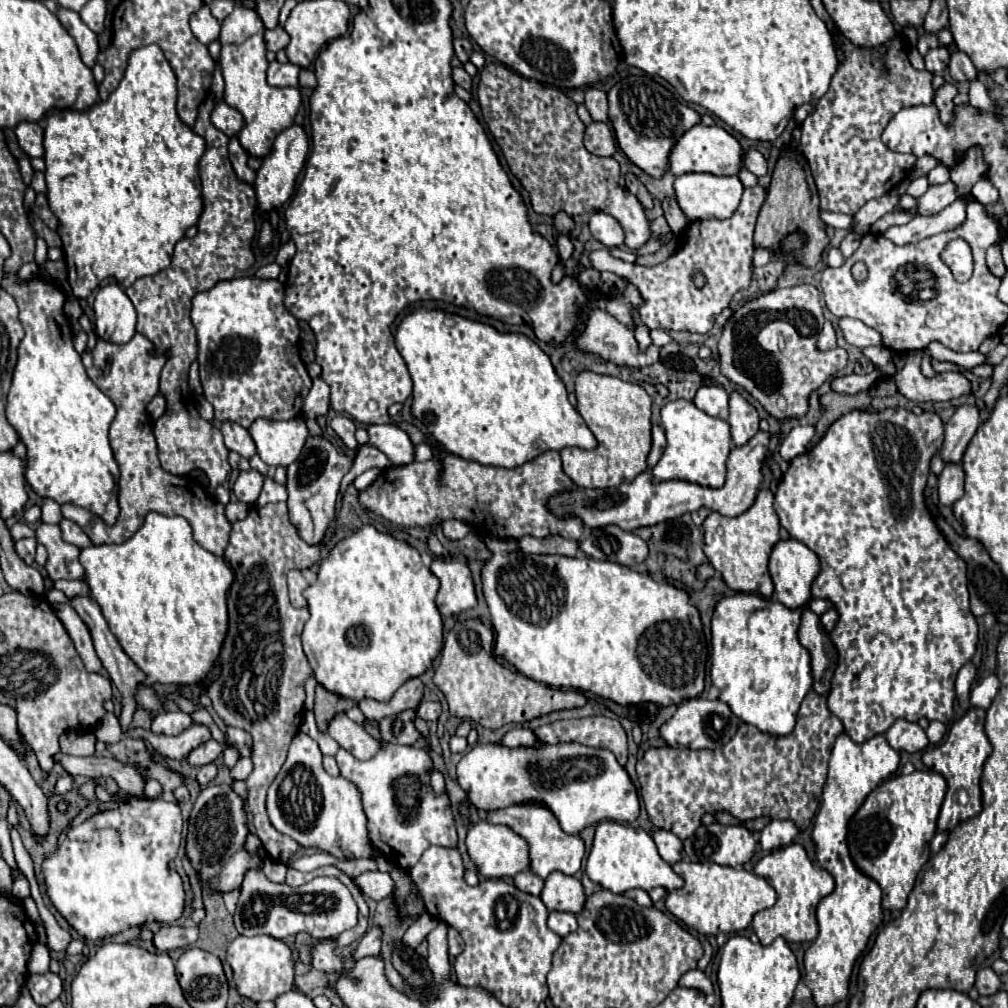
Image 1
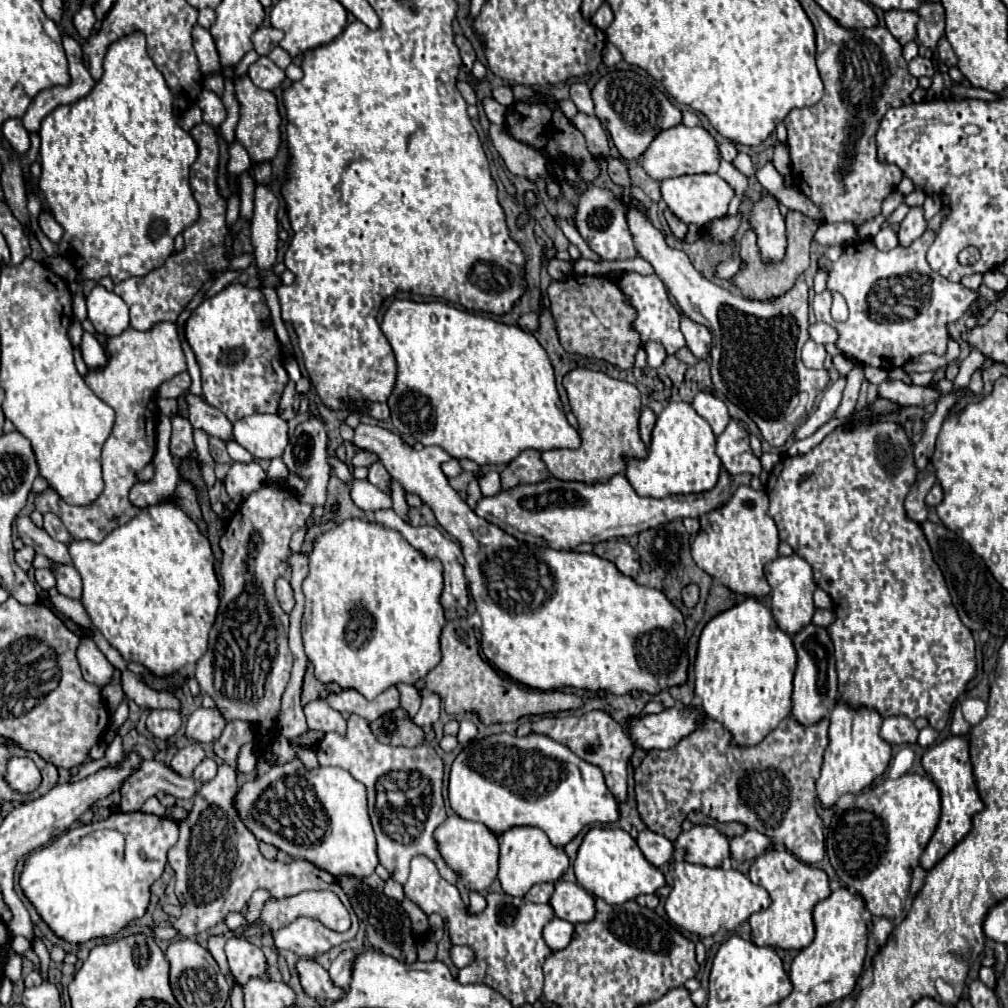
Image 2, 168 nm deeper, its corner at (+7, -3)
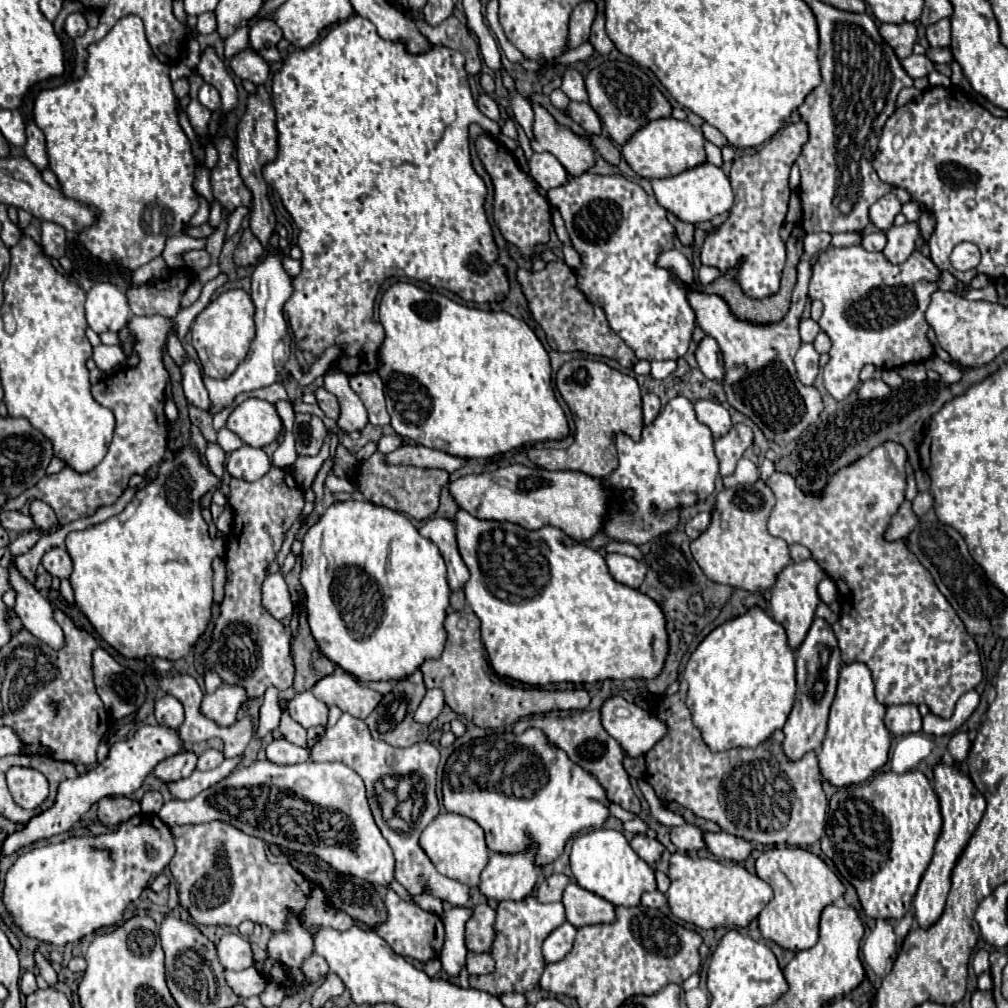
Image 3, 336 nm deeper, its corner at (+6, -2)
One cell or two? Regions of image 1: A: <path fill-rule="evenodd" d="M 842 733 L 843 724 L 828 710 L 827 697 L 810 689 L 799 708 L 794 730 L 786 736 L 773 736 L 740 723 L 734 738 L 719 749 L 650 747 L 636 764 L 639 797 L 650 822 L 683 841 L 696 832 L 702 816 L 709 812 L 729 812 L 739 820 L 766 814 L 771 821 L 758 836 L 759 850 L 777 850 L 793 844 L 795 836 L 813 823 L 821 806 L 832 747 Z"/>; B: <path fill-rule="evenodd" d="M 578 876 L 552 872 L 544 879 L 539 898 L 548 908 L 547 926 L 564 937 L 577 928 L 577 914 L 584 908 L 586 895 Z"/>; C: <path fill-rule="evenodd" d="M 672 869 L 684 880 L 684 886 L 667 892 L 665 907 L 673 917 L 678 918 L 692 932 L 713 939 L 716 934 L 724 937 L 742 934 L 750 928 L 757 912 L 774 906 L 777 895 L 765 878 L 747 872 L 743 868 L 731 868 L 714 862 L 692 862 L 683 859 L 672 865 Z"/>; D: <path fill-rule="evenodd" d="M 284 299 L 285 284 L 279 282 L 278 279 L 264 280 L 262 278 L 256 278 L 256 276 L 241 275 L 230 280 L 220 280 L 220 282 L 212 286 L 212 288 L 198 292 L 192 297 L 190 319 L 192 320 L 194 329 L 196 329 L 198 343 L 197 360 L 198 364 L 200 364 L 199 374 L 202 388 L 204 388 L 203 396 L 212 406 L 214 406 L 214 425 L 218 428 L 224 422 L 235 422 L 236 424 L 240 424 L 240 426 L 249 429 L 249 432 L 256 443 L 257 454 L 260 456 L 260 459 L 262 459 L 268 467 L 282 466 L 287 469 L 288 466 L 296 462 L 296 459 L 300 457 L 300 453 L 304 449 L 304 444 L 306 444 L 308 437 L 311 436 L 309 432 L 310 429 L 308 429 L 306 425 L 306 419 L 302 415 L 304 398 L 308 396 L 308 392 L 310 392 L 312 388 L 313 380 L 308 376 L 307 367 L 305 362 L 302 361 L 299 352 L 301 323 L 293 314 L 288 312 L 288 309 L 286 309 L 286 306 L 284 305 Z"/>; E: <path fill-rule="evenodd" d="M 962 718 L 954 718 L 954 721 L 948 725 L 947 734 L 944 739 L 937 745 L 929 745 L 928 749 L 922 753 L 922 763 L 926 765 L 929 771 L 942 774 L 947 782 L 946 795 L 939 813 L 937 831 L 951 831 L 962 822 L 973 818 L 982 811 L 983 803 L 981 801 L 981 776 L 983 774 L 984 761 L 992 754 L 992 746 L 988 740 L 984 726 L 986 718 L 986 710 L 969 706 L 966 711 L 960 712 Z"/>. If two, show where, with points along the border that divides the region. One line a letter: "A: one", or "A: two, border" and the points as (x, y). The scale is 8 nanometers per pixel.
A: two, border (771, 819), (790, 819), (801, 829)
B: two, border (549, 911), (553, 909), (569, 911), (576, 915)
C: one
D: two, border (301, 416), (287, 420), (259, 417), (249, 429)
E: one

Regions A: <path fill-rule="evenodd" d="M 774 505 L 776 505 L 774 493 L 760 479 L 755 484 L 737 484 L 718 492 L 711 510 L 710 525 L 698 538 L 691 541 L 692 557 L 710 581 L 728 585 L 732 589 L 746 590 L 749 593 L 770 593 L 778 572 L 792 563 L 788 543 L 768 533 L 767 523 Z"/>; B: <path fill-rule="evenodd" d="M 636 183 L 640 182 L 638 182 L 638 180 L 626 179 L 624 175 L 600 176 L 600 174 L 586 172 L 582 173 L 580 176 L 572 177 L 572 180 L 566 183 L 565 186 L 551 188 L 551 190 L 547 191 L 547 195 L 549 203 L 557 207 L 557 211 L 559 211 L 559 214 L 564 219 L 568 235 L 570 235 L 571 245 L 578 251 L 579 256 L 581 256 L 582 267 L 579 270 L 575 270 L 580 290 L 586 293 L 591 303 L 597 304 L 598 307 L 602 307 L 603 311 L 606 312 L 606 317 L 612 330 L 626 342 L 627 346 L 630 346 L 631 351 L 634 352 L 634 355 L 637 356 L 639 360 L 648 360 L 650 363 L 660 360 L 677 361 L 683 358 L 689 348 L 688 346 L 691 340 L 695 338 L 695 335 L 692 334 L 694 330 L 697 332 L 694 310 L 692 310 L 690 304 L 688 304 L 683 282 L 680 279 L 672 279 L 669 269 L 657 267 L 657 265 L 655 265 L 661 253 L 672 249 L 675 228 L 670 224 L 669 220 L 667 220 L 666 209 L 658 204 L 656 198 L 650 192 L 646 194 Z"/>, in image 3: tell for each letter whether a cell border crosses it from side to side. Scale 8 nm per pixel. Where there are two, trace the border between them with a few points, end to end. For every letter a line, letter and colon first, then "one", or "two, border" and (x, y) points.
A: one
B: one

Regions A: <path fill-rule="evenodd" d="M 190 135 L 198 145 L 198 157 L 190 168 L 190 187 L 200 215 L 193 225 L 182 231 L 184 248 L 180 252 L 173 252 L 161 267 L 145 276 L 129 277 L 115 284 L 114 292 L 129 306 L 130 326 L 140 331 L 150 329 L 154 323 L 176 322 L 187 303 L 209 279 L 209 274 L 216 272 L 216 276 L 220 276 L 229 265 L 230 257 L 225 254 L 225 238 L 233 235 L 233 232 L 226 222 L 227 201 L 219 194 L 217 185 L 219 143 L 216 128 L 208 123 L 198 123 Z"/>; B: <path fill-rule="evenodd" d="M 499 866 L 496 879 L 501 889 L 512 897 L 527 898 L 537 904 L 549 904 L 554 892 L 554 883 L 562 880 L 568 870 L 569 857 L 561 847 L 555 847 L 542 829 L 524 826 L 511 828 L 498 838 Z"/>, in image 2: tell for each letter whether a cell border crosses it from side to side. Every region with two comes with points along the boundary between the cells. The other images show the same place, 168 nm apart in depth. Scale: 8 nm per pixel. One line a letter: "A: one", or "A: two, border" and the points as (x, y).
A: one
B: two, border (553, 884), (547, 881), (535, 884), (526, 893), (526, 897)

